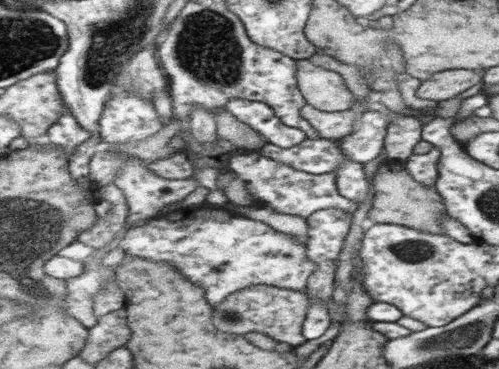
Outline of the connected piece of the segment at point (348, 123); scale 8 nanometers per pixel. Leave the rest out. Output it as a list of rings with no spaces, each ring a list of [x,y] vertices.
[[[306,104],[304,116],[319,133],[319,137],[341,140],[355,131],[360,115],[352,109],[329,113]]]

